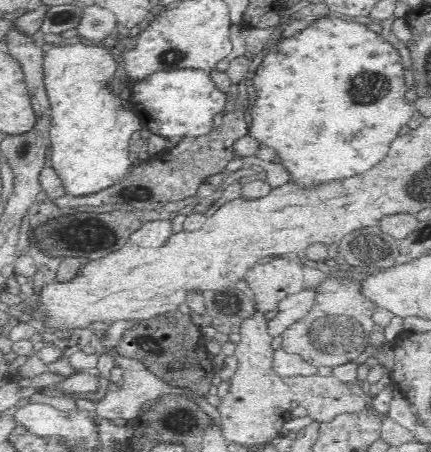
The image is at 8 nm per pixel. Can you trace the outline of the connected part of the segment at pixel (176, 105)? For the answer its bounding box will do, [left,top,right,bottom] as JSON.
[127,68,228,140]

